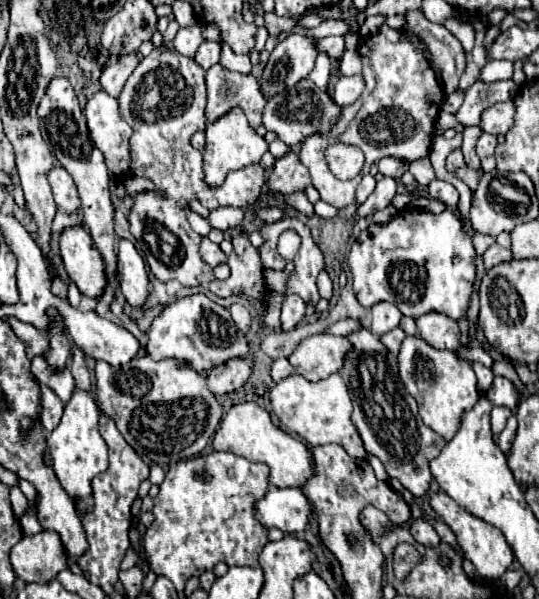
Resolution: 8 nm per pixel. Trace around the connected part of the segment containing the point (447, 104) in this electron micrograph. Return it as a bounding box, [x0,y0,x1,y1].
[441,92,464,114]

